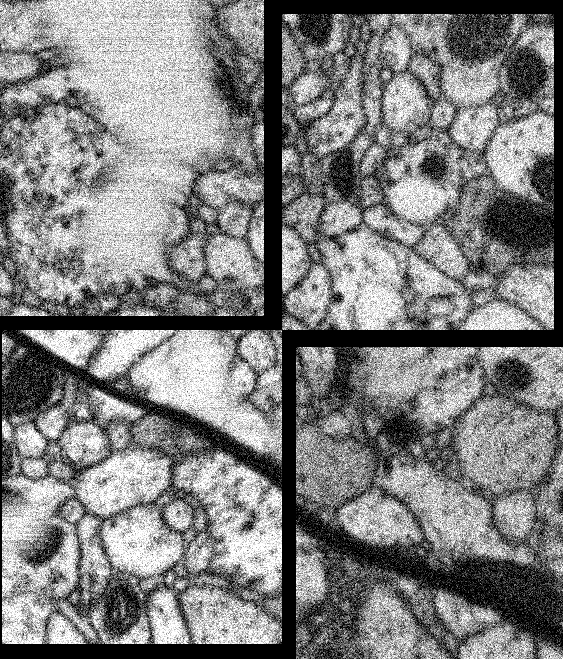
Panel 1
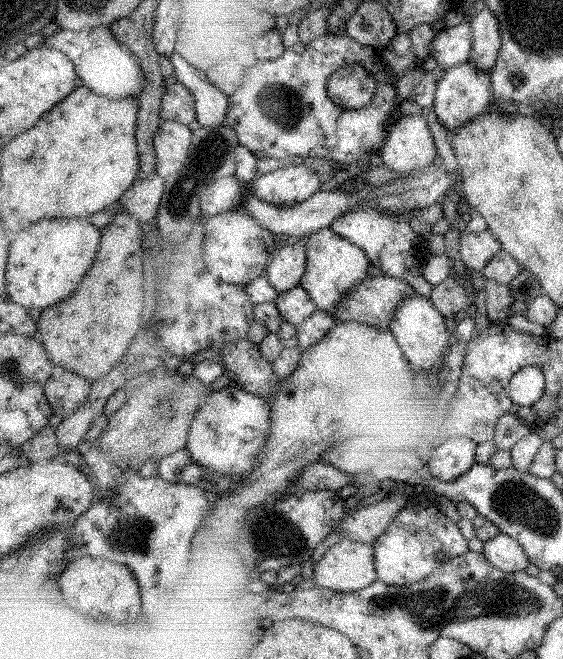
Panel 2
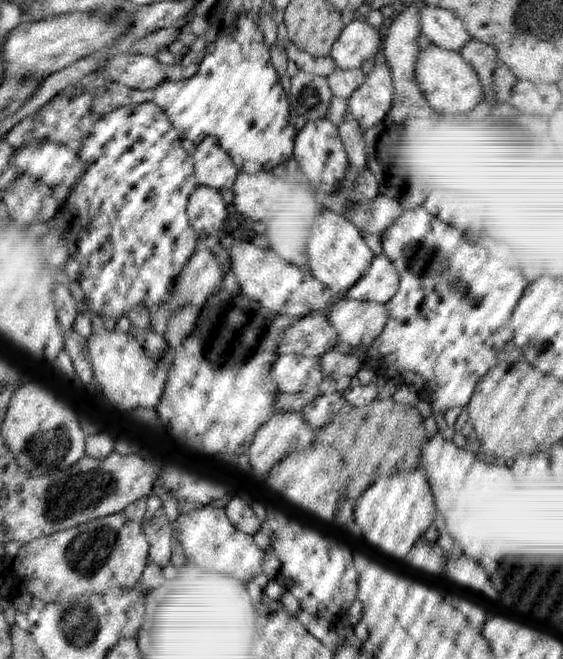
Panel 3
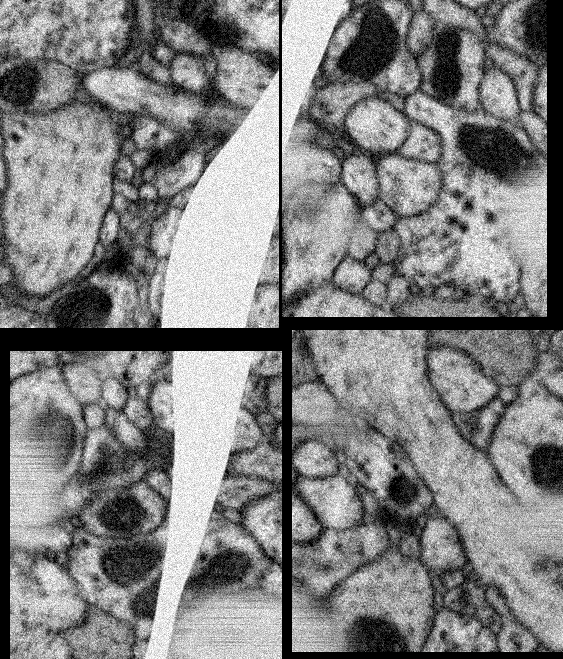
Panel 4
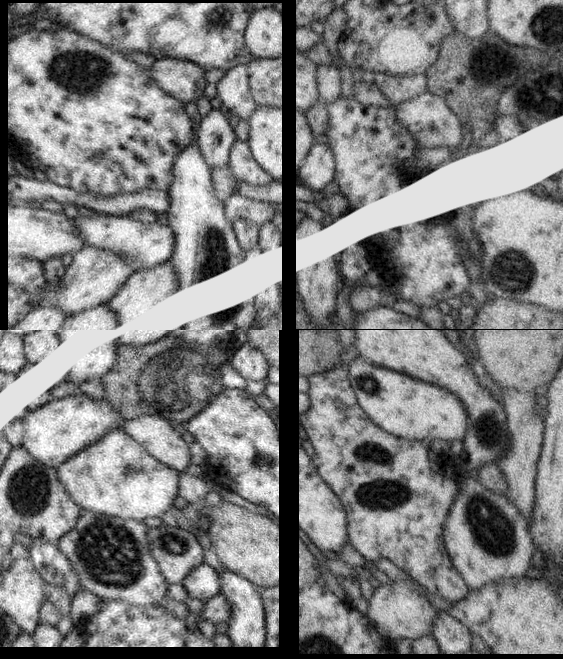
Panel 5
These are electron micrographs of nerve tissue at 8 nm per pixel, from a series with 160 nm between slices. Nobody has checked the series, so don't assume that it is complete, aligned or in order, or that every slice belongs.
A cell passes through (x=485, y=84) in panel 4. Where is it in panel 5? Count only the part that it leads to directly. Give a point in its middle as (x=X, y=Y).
(x=397, y=90)

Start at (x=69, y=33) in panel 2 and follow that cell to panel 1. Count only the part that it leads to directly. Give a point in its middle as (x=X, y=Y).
(x=422, y=182)

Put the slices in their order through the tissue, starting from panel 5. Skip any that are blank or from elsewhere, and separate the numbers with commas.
5, 1, 3, 4, 2

